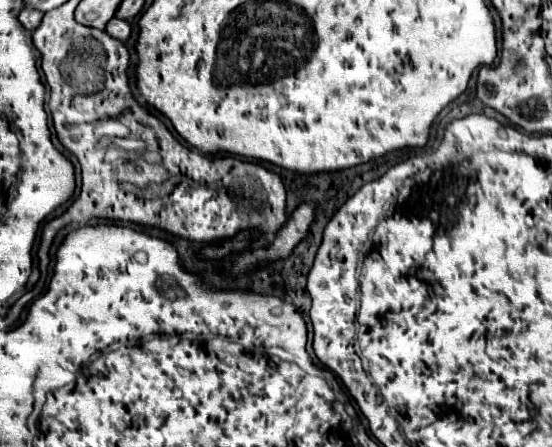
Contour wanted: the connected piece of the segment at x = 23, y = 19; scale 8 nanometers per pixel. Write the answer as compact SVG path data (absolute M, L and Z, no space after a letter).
M22 9L20 15L18 15L18 21L20 21L20 25L22 25L24 29L34 31L34 29L38 27L38 23L42 21L42 15L44 15L44 13L38 13L38 11L34 11L34 9Z

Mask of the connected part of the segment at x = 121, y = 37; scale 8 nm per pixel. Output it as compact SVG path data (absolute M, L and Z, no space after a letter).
M110 19L106 29L104 29L110 37L118 39L118 41L126 41L130 37L130 31L132 31L132 25L122 21L122 19Z

